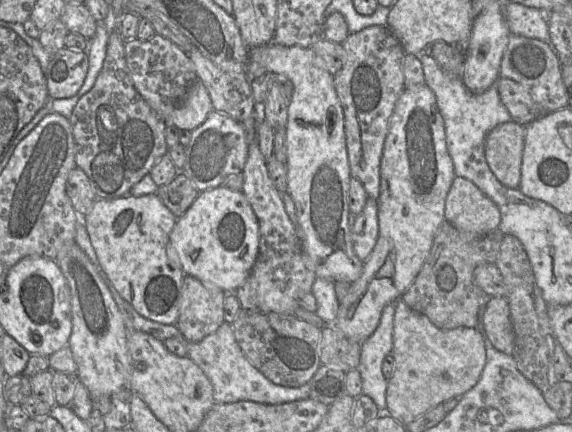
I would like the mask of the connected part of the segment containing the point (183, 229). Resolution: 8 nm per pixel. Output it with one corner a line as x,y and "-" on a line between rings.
220,185
199,193
186,212
178,217
170,233
169,243
176,251
185,274
210,282
225,293
235,293
247,279
258,256
259,223
242,191
233,191

